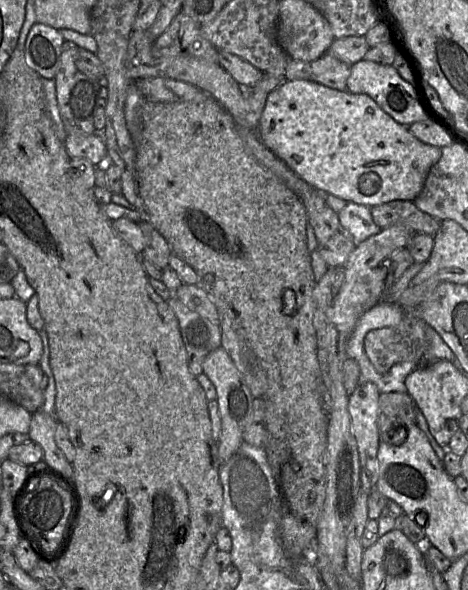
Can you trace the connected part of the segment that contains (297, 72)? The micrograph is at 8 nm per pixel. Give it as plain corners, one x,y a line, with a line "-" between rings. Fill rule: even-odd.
326,53
311,62
290,60
284,78
285,80
308,80
339,91
347,91
350,73
351,65

